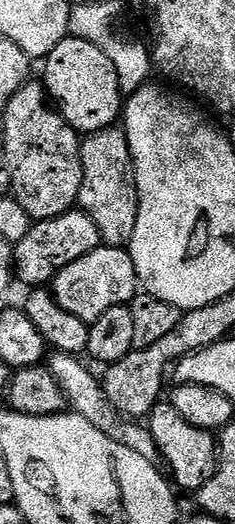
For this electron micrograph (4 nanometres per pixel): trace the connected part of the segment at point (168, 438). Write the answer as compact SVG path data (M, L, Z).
M160 399L153 411L145 418L145 424L151 430L153 443L157 443L162 464L171 468L170 480L176 490L198 494L201 487L215 474L217 464L217 437L212 430L193 427L185 423L181 415L171 406L170 400Z

